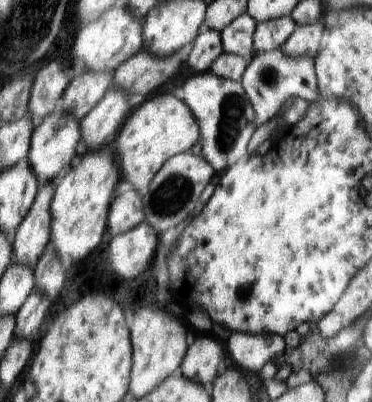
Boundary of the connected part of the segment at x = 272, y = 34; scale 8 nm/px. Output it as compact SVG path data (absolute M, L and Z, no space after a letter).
M290 16L275 18L269 22L260 22L256 25L255 53L271 52L282 48L288 38L297 29L297 23Z

